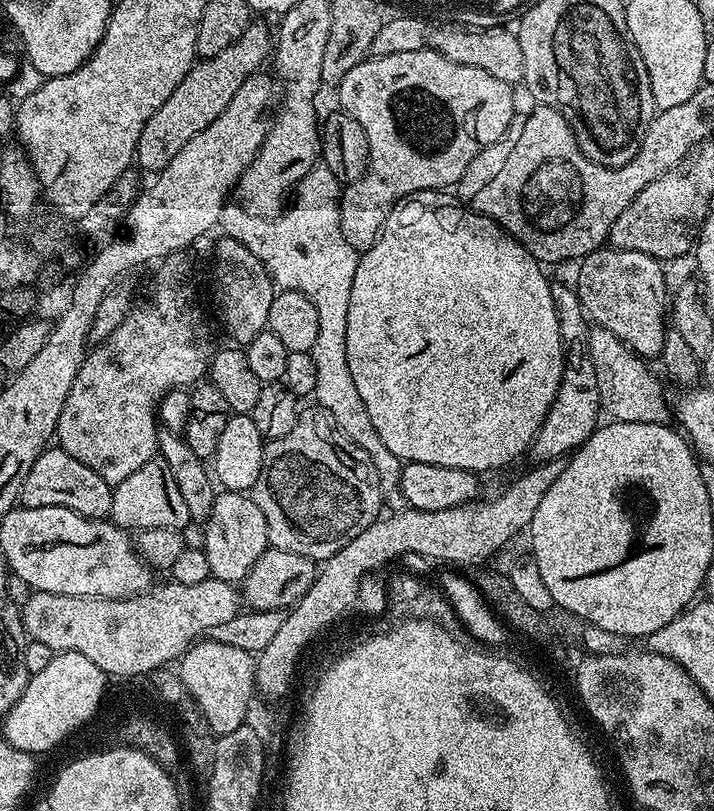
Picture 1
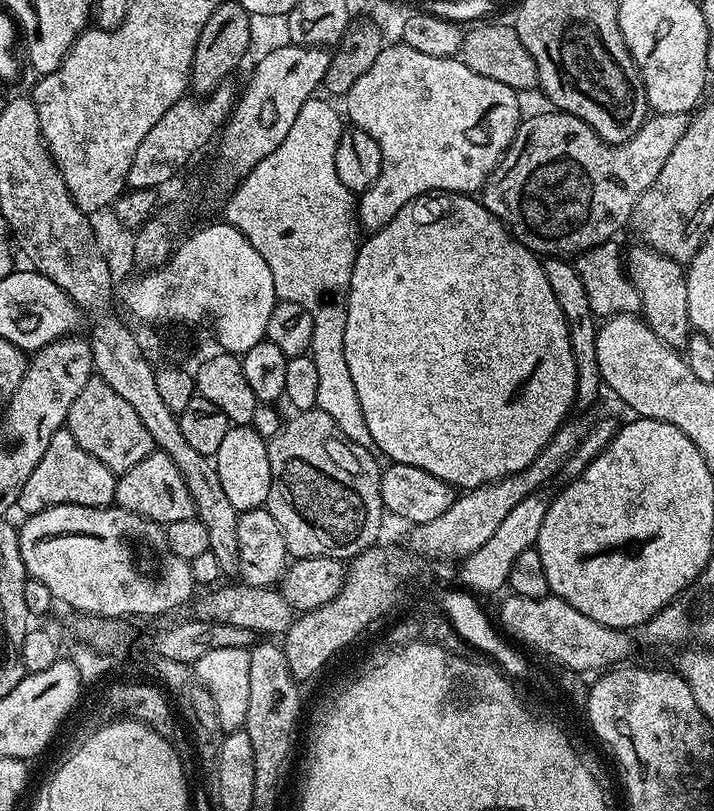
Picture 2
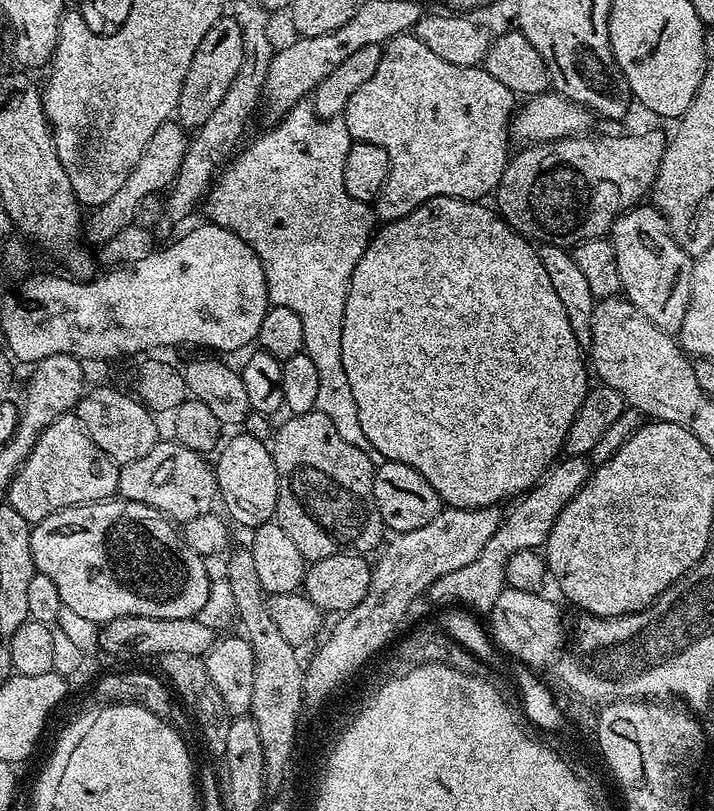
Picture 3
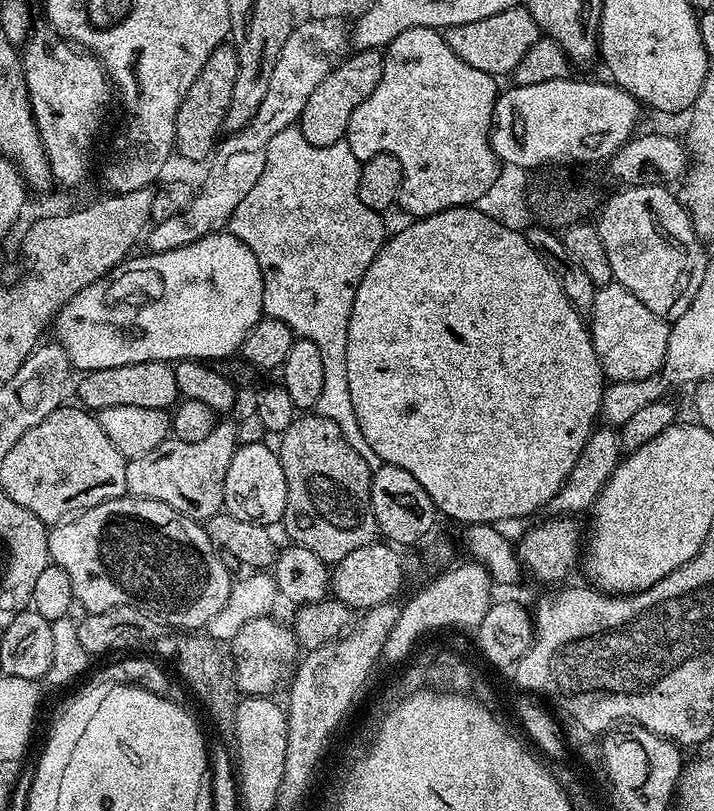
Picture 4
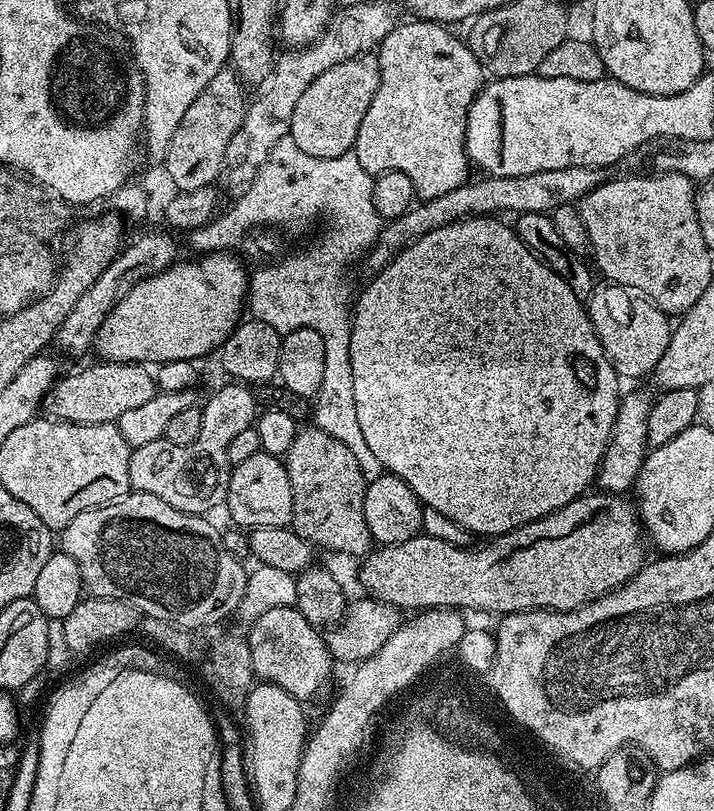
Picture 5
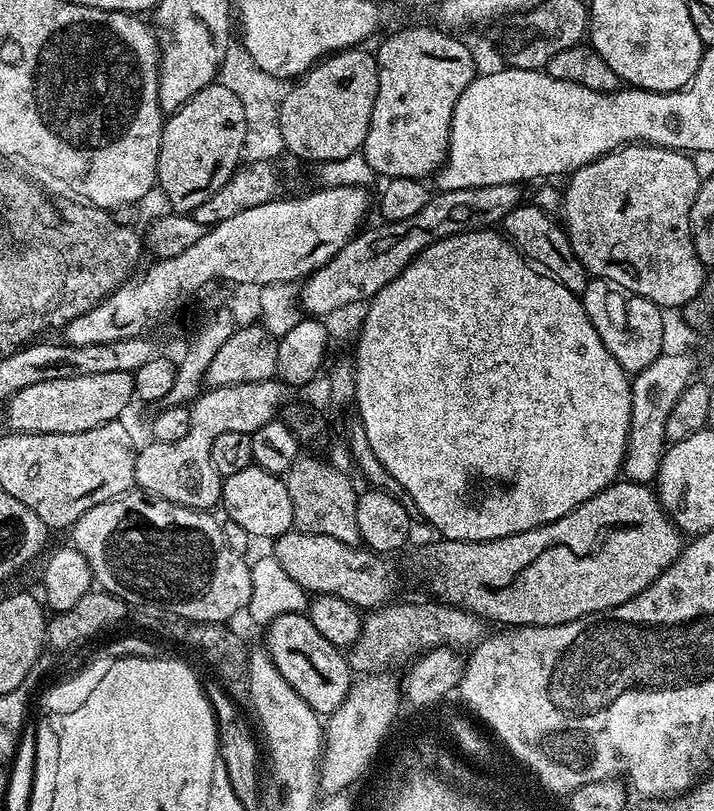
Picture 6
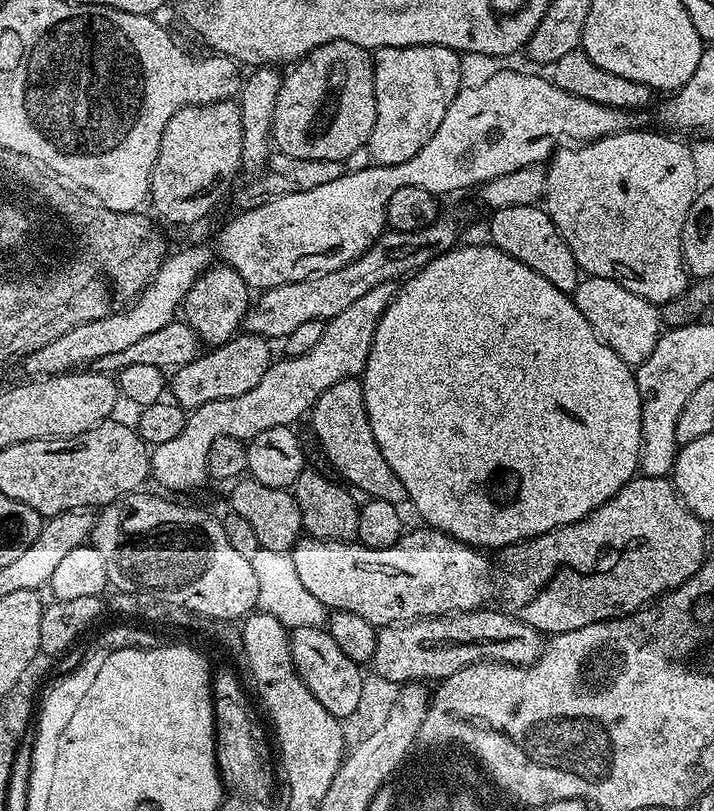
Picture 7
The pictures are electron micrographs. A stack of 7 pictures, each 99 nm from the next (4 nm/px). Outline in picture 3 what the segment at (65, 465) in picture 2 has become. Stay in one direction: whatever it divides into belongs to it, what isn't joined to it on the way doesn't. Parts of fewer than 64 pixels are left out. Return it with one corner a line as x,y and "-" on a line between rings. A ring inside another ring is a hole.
75,414
59,416
36,439
32,453
24,459
20,473
8,488
6,502
18,510
29,525
34,525
63,508
113,499
118,492
120,469
121,465
115,464
105,452
94,446
90,434
86,434

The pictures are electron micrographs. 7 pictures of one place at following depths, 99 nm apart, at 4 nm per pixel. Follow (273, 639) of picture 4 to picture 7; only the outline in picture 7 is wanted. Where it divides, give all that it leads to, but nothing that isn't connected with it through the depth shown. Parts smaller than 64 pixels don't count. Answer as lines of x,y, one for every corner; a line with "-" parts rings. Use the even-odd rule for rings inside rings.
323,627
318,628
293,628
288,637
290,654
292,655
292,665
296,667
296,673
306,682
310,694
330,710
330,714
341,718
352,718
358,710
358,704
362,697
364,676
362,675
361,665
355,664
346,654
342,654
342,649
338,647
338,642

